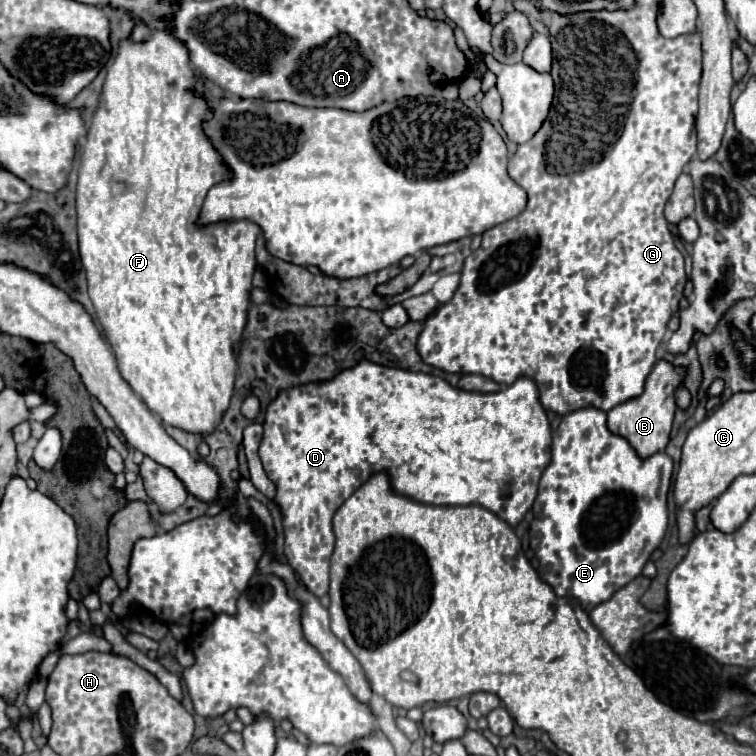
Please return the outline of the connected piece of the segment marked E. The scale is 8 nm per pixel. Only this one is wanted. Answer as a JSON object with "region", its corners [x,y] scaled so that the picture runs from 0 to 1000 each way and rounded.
{"region":[[[778,537],[749,548],[733,571],[730,611],[714,632],[712,667],[704,672],[706,688],[701,693],[701,725],[714,743],[714,765],[725,770],[738,788],[765,791],[775,810],[810,791],[820,775],[828,775],[847,762],[860,733],[881,706],[886,632],[889,606],[881,598],[868,598],[849,608],[828,579],[804,569],[802,545]]]}

